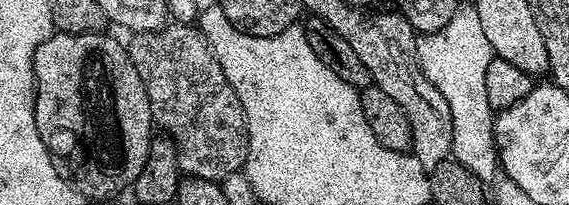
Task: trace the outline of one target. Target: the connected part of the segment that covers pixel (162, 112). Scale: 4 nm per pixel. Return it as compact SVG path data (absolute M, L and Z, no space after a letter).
M169 24L133 38L128 55L142 76L153 123L176 145L181 171L189 178L219 183L226 176L241 173L248 155L248 121L242 100L226 80L204 33L192 24Z

